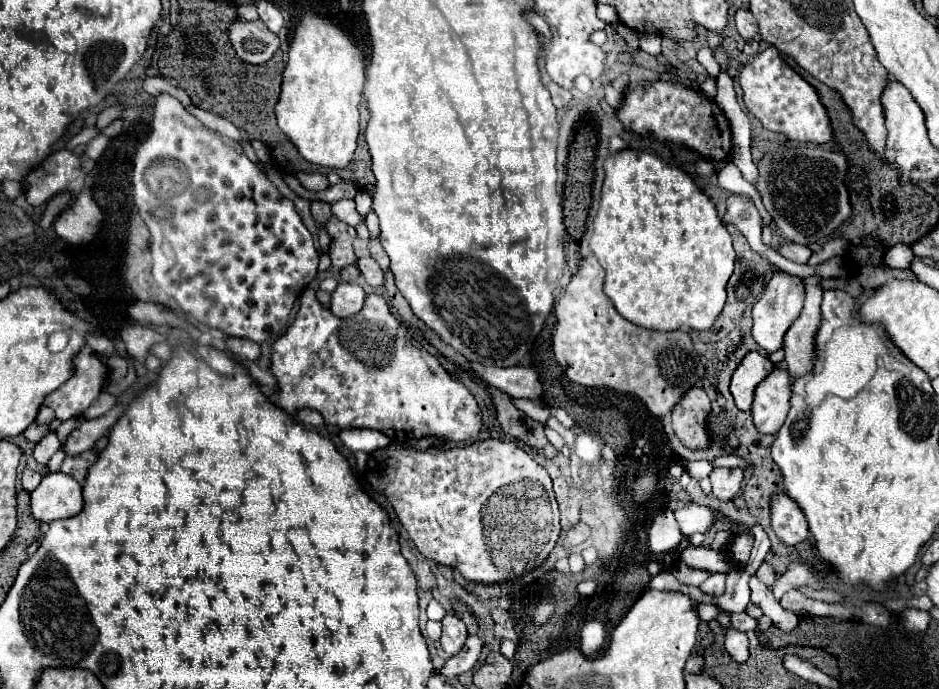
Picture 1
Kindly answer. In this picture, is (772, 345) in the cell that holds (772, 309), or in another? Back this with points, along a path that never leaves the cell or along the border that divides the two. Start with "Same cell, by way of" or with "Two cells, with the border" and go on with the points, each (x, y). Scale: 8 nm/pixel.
Same cell, by way of (766, 327)

